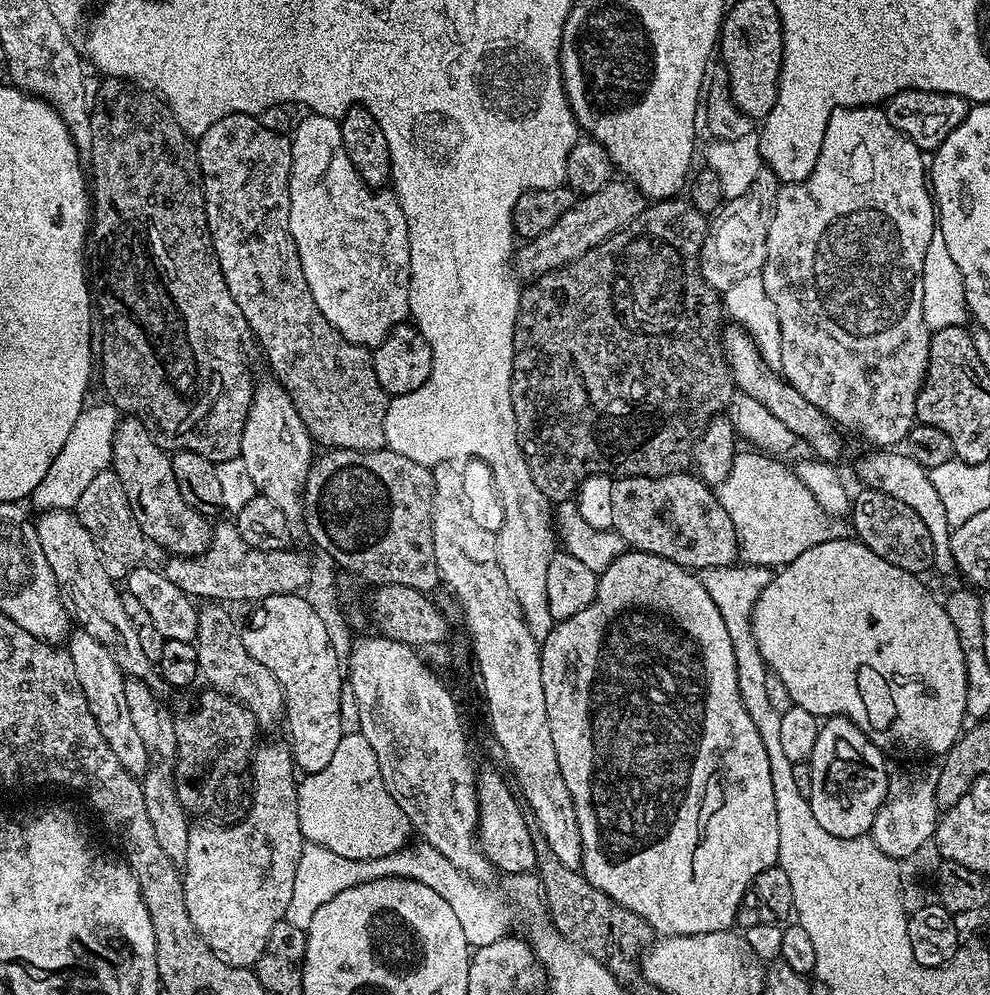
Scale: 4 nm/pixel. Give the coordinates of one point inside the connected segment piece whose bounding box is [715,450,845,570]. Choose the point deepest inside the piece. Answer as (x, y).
(775, 518)

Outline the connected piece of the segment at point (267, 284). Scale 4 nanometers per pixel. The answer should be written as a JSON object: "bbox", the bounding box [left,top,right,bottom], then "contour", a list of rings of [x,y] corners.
{"bbox":[195,114,390,452],"contour":[[[230,114],[226,118],[218,118],[218,122],[214,122],[214,126],[210,126],[210,130],[206,130],[206,134],[202,134],[195,141],[196,157],[200,163],[199,182],[204,186],[204,213],[208,219],[208,233],[212,236],[212,245],[216,251],[222,274],[226,278],[226,286],[230,290],[234,302],[238,302],[238,310],[242,310],[244,315],[247,331],[249,333],[252,331],[256,335],[256,340],[260,343],[260,348],[264,351],[269,366],[272,367],[271,375],[288,392],[313,441],[317,445],[325,444],[323,447],[328,450],[341,448],[342,450],[376,452],[385,447],[384,419],[390,397],[387,392],[382,390],[382,386],[374,374],[372,352],[354,342],[346,342],[346,338],[342,338],[342,334],[338,334],[338,330],[334,330],[334,326],[330,326],[330,322],[326,322],[322,310],[318,310],[318,302],[314,302],[314,294],[310,294],[310,286],[306,286],[306,274],[302,274],[302,262],[298,258],[296,244],[292,241],[292,235],[288,229],[288,215],[290,214],[288,183],[292,165],[292,142],[287,135],[283,136],[282,133],[276,131],[275,127],[268,127],[255,116]]]}

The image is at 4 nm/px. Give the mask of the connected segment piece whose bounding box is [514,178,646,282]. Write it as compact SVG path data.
M627 179L609 180L606 186L602 186L602 190L594 190L594 194L589 196L580 196L576 205L566 210L566 214L562 214L562 218L558 218L558 222L554 222L554 226L546 230L546 234L538 234L538 238L521 243L515 249L515 275L521 281L531 282L537 276L545 276L555 268L561 268L582 258L582 254L606 242L606 238L610 238L615 232L634 222L634 218L638 218L638 214L642 214L645 207L646 198L636 191Z

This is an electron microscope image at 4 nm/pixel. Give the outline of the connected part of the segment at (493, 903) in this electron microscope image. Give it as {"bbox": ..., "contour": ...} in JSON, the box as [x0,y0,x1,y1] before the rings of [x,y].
{"bbox":[284,842,542,950],"contour":[[[423,842],[409,843],[407,846],[399,848],[394,854],[386,854],[382,858],[370,858],[369,860],[342,858],[342,854],[334,854],[332,850],[326,850],[317,844],[305,843],[302,854],[298,858],[298,866],[294,870],[294,894],[290,894],[290,906],[286,906],[284,919],[290,922],[290,926],[298,926],[307,930],[315,912],[323,903],[330,902],[330,898],[334,898],[334,894],[342,894],[342,890],[350,890],[350,886],[358,886],[362,882],[370,882],[383,876],[401,876],[407,880],[422,882],[422,886],[430,886],[430,890],[434,890],[439,897],[446,898],[446,903],[454,910],[454,915],[462,925],[462,934],[466,934],[466,942],[469,949],[472,950],[490,946],[490,942],[498,942],[503,936],[509,935],[513,931],[512,927],[519,922],[523,912],[538,910],[540,912],[542,908],[541,883],[536,874],[532,872],[512,874],[505,879],[508,881],[501,888],[488,888],[492,886],[481,886],[479,883],[469,880],[468,876],[459,872],[454,866],[450,866],[450,862],[446,862],[446,858],[442,858],[442,854],[438,854],[438,850],[434,850],[434,846]]]}

